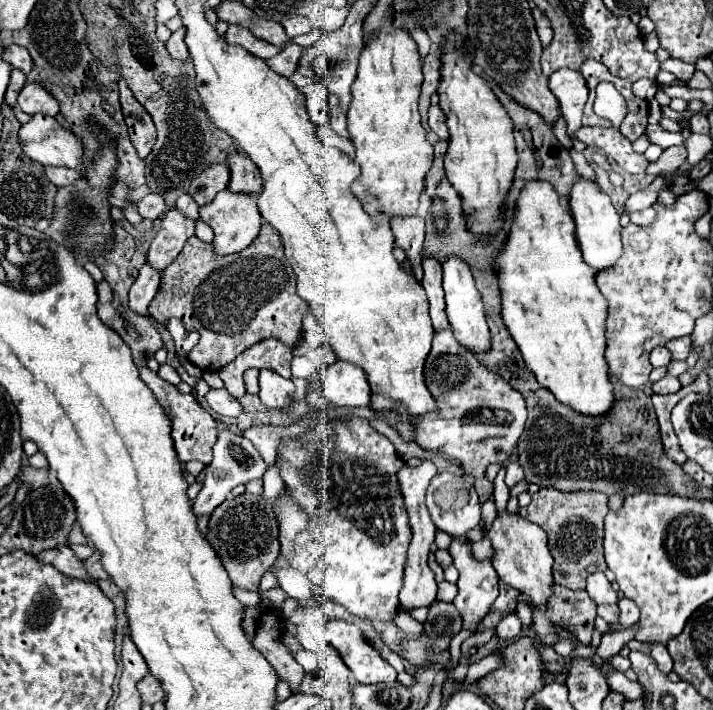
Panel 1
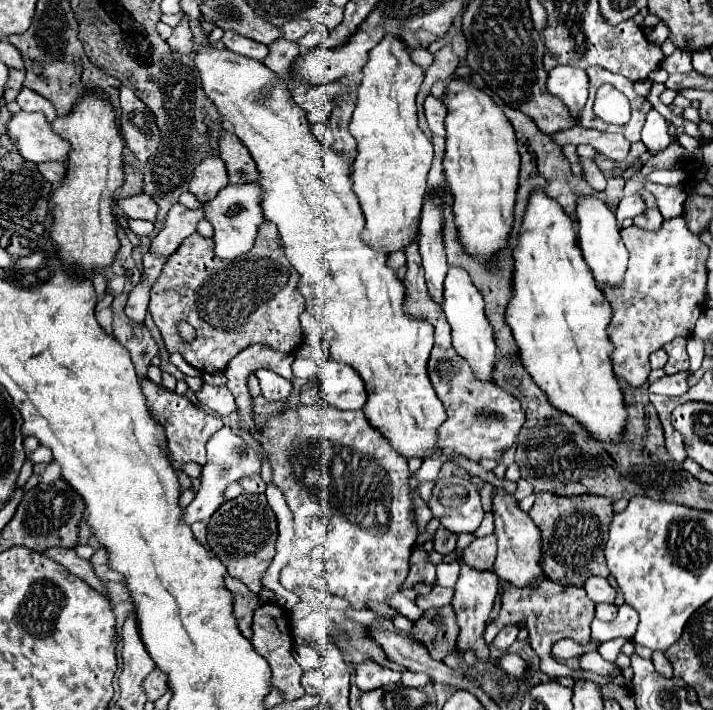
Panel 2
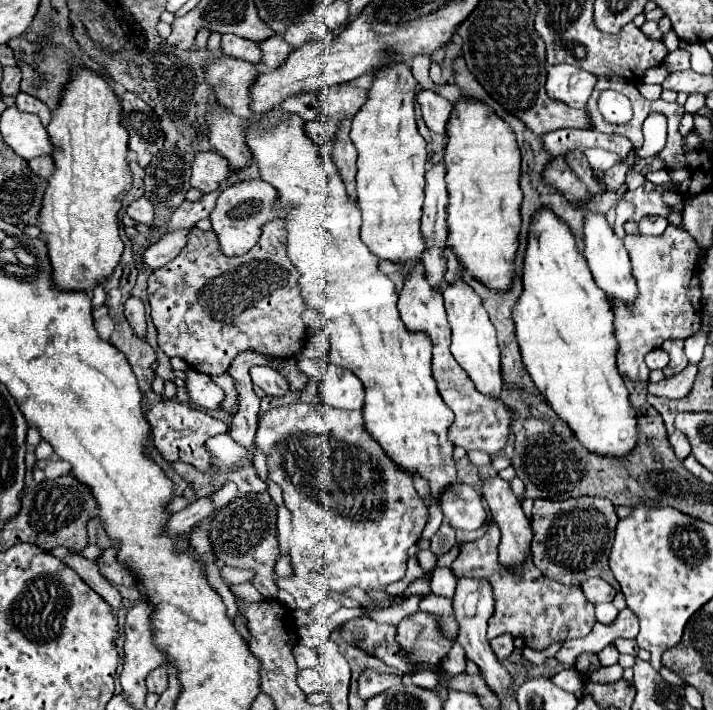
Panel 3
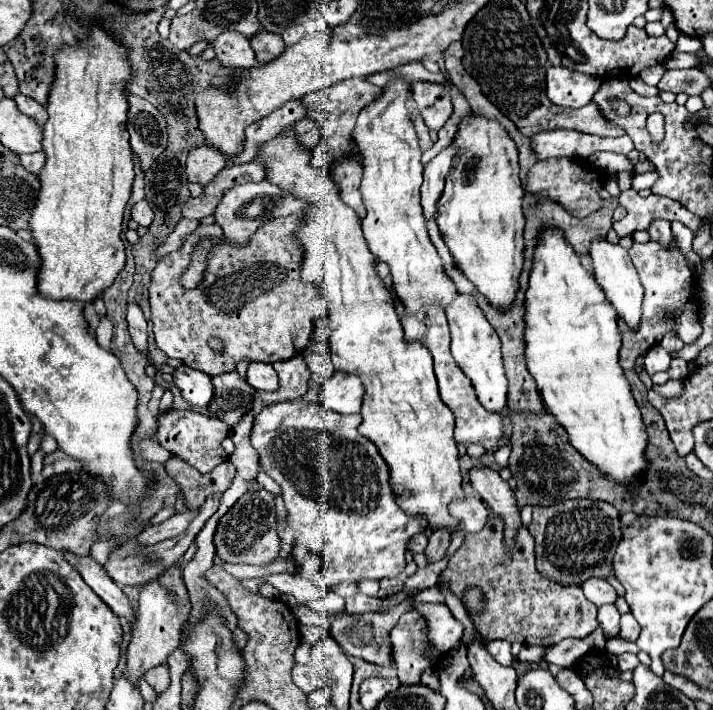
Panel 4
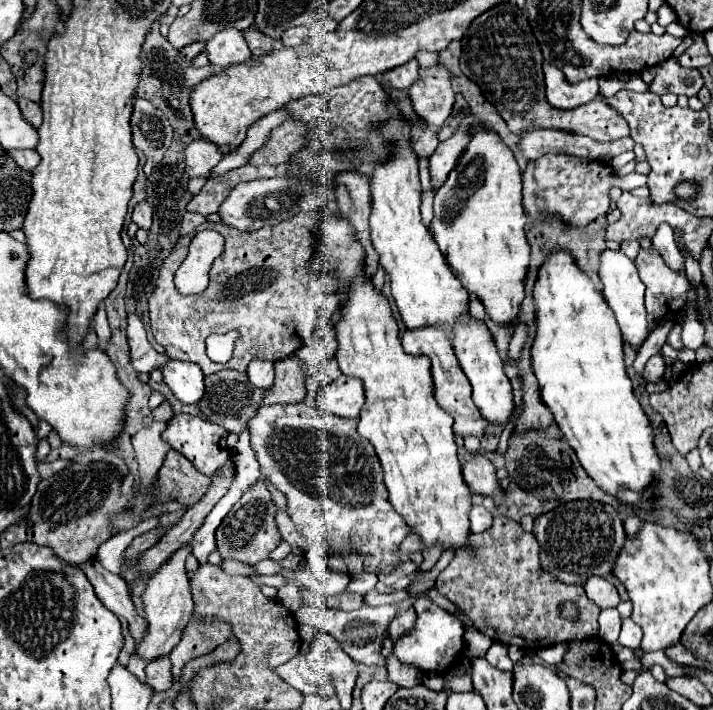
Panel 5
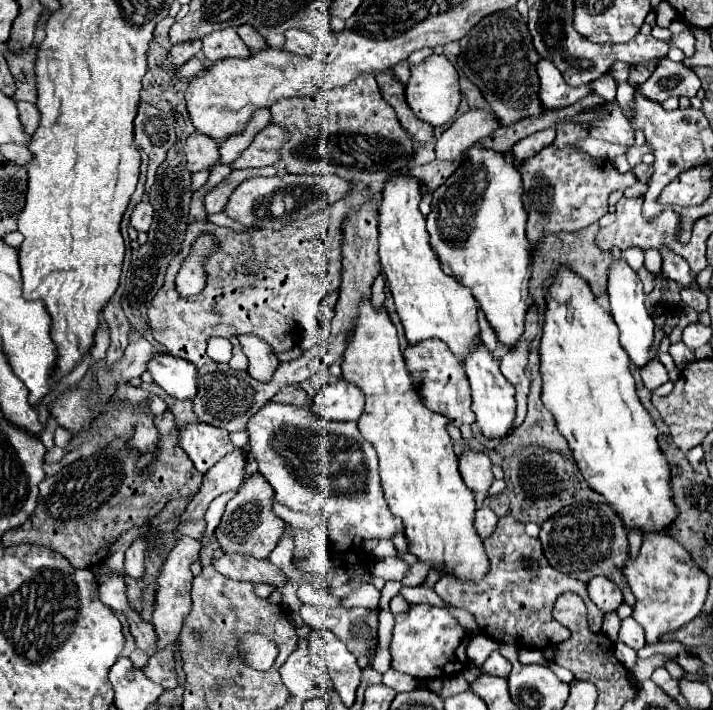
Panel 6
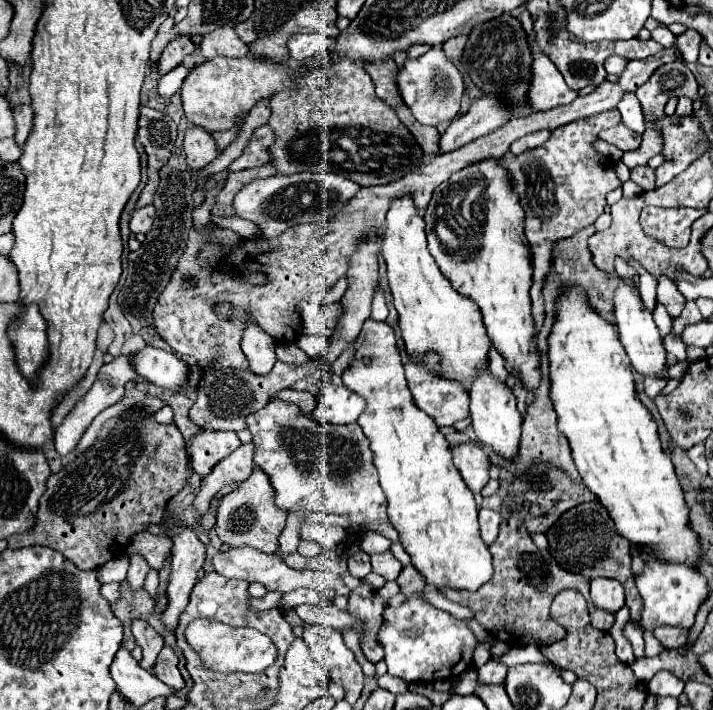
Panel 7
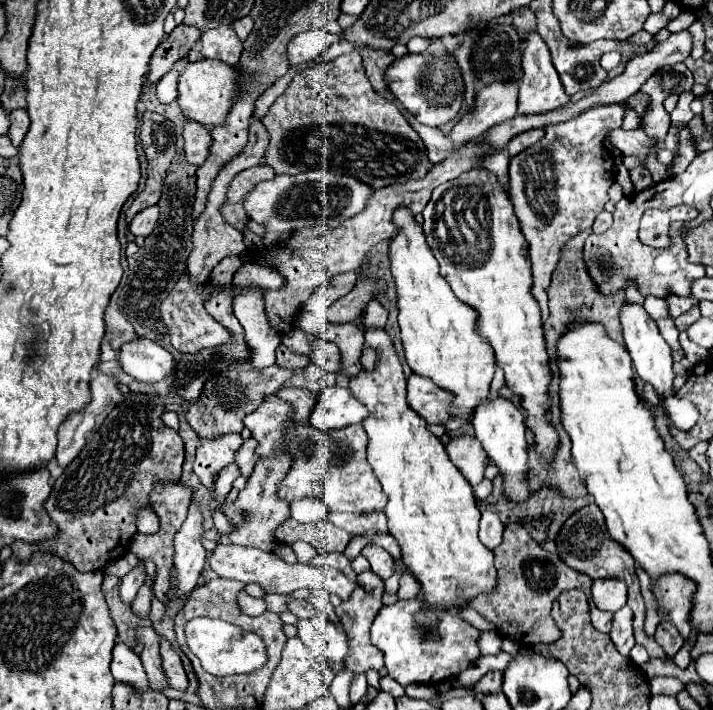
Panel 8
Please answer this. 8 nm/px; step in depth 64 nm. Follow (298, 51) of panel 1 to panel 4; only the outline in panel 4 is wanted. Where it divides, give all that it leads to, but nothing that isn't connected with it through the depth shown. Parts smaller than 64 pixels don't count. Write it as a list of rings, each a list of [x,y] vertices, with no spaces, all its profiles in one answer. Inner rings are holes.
[[[268,32],[256,34],[250,42],[260,64],[268,64],[270,60],[276,60],[276,56],[280,56],[280,52],[284,52],[284,46],[286,46],[282,36],[268,34]]]

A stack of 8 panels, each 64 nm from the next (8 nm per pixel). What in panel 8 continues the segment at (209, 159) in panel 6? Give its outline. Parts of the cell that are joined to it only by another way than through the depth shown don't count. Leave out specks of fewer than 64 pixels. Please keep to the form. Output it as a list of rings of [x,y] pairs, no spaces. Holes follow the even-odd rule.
[[[186,120],[184,124],[184,154],[186,160],[194,166],[202,166],[208,158],[208,152],[212,148],[212,136],[210,130],[194,120]]]

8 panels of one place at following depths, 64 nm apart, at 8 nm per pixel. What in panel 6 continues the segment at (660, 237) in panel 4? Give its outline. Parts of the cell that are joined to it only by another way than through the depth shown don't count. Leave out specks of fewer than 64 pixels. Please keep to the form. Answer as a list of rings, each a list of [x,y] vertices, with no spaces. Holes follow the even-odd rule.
[[[658,248],[660,256],[662,256],[662,270],[666,276],[670,276],[672,280],[676,280],[682,288],[688,288],[692,284],[690,276],[688,276],[688,262],[674,254],[670,248]]]

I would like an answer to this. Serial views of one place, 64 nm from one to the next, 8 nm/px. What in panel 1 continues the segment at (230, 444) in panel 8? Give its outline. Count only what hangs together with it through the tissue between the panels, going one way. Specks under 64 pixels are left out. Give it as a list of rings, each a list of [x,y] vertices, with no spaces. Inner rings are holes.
[[[148,366],[140,368],[140,378],[150,386],[154,396],[160,400],[160,404],[168,410],[168,416],[172,420],[172,438],[174,438],[174,448],[178,452],[180,462],[188,460],[200,460],[202,464],[210,464],[212,460],[212,444],[216,444],[216,436],[220,430],[216,428],[216,422],[210,412],[206,412],[200,402],[192,394],[182,394],[174,384],[168,384],[158,376],[158,372],[150,370]]]

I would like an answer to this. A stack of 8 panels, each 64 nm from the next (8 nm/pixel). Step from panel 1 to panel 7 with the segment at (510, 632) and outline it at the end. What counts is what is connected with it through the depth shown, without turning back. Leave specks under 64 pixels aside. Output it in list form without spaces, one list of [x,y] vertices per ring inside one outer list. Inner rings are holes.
[[[492,656],[480,670],[478,670],[478,682],[480,684],[502,684],[506,680],[508,666],[500,662],[498,656]]]

